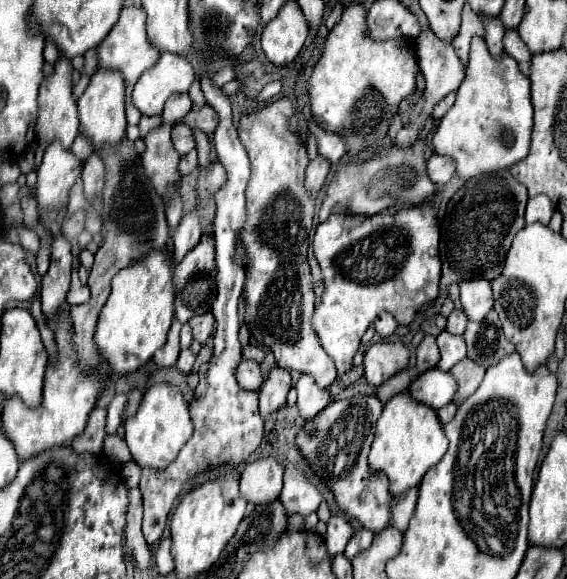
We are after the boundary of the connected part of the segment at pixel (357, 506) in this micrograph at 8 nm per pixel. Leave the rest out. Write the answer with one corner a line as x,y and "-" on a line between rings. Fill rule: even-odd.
359,393
329,403
317,417
307,421
295,437
299,453
309,461
313,473
325,477
329,491
335,495
337,505
351,517
359,519
363,527
381,533
389,527
391,495
387,489
387,477
371,473
367,467
367,455
375,435
375,423
383,411
383,403
371,393

